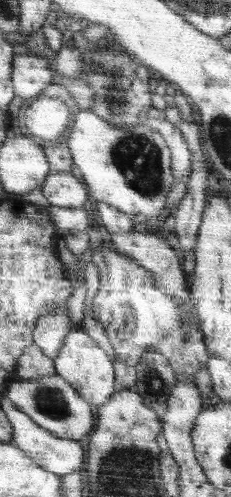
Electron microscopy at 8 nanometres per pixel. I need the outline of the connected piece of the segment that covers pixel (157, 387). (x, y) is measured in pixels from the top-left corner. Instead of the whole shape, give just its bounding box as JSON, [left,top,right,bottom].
[137,349,178,424]

